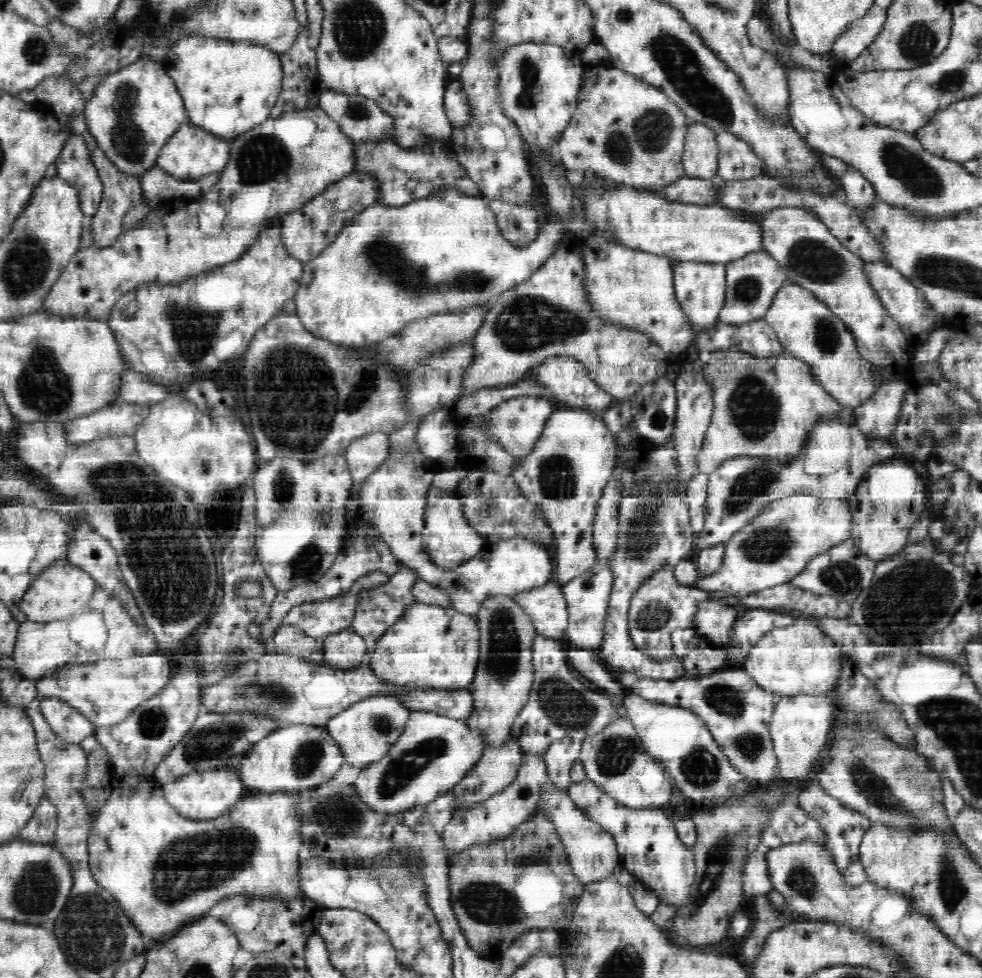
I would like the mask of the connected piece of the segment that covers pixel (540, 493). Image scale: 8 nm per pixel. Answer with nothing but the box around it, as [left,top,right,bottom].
[511,408,617,583]

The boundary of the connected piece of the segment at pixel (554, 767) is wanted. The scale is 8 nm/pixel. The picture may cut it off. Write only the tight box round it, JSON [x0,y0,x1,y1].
[543,738,581,790]

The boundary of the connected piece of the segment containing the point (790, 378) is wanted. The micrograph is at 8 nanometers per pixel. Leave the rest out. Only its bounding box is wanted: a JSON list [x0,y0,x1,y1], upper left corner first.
[695,350,842,475]

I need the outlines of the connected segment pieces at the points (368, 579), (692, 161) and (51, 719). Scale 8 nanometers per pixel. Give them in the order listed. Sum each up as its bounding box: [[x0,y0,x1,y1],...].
[[281,571,390,641],[682,123,719,179],[37,697,96,743]]

